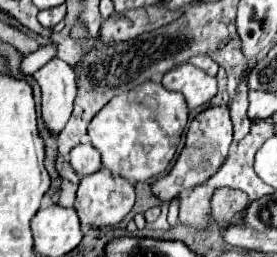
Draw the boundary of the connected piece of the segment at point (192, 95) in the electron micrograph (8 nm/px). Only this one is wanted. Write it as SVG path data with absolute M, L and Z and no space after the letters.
M183 64L169 70L163 76L163 86L167 90L181 92L191 110L207 104L217 94L217 80L207 76L203 70L195 68L193 64Z

